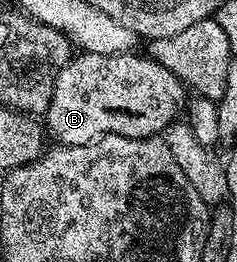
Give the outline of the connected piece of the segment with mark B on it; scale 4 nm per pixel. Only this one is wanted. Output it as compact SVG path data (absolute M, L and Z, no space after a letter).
M78 51L73 59L59 70L55 78L55 86L51 94L51 102L43 113L43 124L48 135L53 136L58 145L90 144L101 136L126 136L127 138L143 138L164 133L170 124L182 115L187 104L187 89L180 78L171 74L167 66L159 66L159 62L149 59L148 55L137 56L133 52L124 52L118 56L111 54L91 54Z

